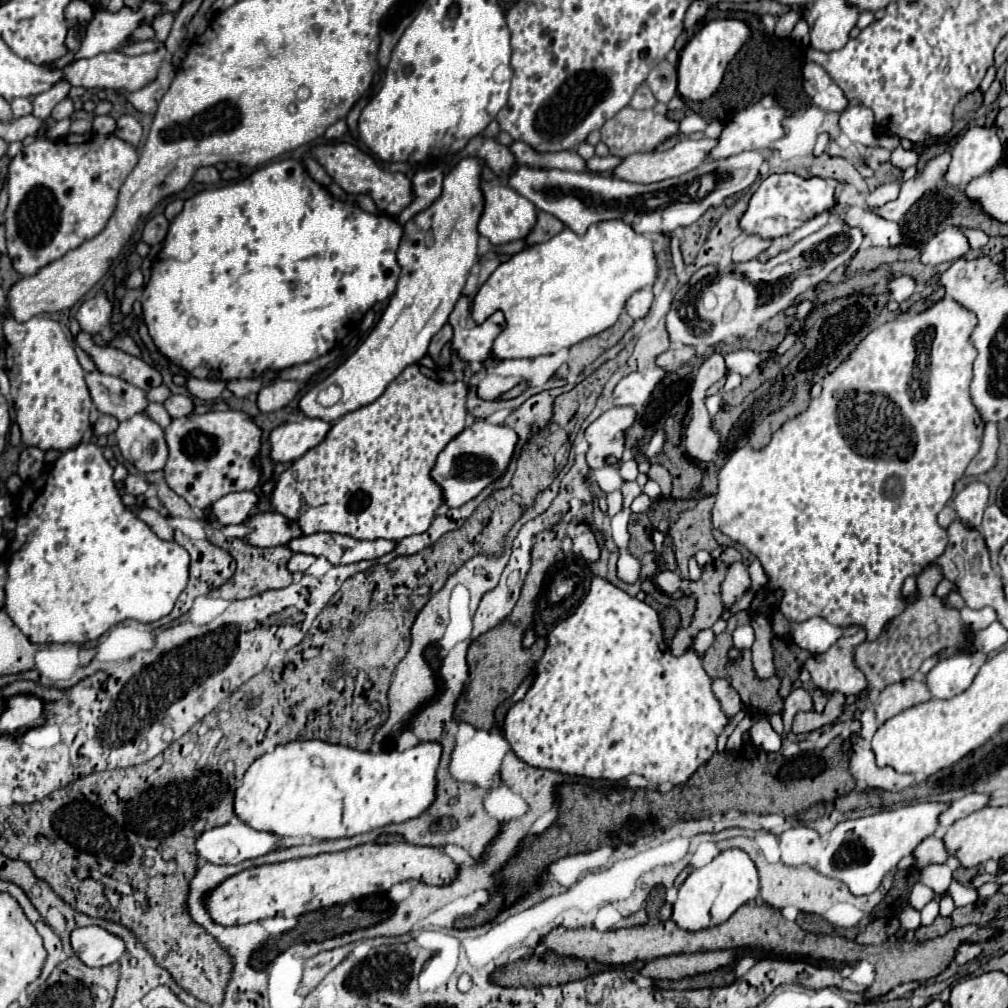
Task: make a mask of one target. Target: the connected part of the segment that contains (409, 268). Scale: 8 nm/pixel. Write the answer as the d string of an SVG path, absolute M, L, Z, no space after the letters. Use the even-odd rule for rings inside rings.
M476 158L460 160L444 178L442 196L426 210L404 224L404 238L396 258L402 268L398 288L390 298L380 322L370 330L360 348L326 380L310 388L298 402L298 408L308 418L334 422L340 416L374 402L386 386L408 366L418 362L432 336L448 322L448 316L466 284L470 268L478 260L478 218L482 214L482 192L478 190L480 164ZM338 384L342 398L338 404L324 408L316 396L320 388Z

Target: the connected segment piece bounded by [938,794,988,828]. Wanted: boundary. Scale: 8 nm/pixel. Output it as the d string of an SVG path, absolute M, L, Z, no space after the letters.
M966 794L966 796L962 796L960 800L954 800L954 802L950 804L950 808L940 814L938 824L940 824L942 828L948 828L948 826L952 826L956 820L960 820L960 818L972 814L974 810L984 808L986 804L988 804L988 794Z

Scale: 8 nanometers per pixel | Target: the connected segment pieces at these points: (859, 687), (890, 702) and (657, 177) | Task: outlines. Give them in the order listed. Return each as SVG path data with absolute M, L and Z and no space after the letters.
M866 630L854 636L842 636L824 654L814 654L806 660L806 670L812 682L828 692L842 692L844 696L856 694L858 698L868 698L870 688L864 674L854 666L854 646L866 640Z
M902 680L896 684L886 686L874 700L874 710L876 710L876 718L878 722L886 722L888 718L892 718L894 714L906 710L908 706L920 704L930 700L932 694L928 690L928 686L922 680Z
M686 138L686 140L680 140L674 148L664 150L664 152L658 152L658 150L652 150L652 152L636 152L636 154L630 154L630 156L622 158L622 162L612 170L612 174L614 174L614 178L618 178L618 180L642 182L642 184L660 182L660 180L664 180L664 178L674 178L674 176L686 174L686 172L694 170L698 164L706 162L706 160L708 160L708 150L710 150L714 144L716 144L716 140L710 140L710 138L700 138L700 140Z

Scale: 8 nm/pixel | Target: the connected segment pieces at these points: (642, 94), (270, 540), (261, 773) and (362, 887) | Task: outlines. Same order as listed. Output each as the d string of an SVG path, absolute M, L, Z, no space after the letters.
M646 84L638 86L636 92L634 92L634 96L632 96L632 100L630 100L630 106L636 108L636 110L646 110L646 108L652 108L654 104L656 104L656 98L654 98L654 94L648 90Z
M276 512L254 514L244 522L244 526L248 526L252 530L244 536L244 540L258 548L280 546L280 544L284 546L292 538L302 536L296 522L288 522L282 514L276 514Z
M294 740L294 742L278 744L274 748L274 752L256 758L250 764L250 768L246 770L246 774L242 778L242 786L238 786L236 792L234 792L234 800L232 800L234 816L238 820L242 820L244 824L248 824L250 828L258 830L258 832L270 832L270 834L276 834L276 836L282 836L282 838L304 838L304 836L310 836L310 838L318 838L318 840L352 838L352 836L366 834L366 832L372 832L376 828L388 826L392 822L406 822L410 818L420 816L432 804L434 790L436 790L436 768L438 768L438 762L440 762L440 754L442 754L442 746L438 742L420 742L418 746L408 748L404 752L392 750L392 752L378 752L378 754L374 754L374 752L360 752L360 750L342 746L342 744L330 744L330 742L322 742L322 740Z
M362 844L334 854L318 854L310 858L286 860L278 864L262 864L226 878L204 896L204 906L212 920L222 926L248 924L264 918L296 918L318 908L346 904L348 900L386 892L390 886L404 880L418 880L424 884L450 884L456 876L452 858L438 852L438 848L400 844Z

